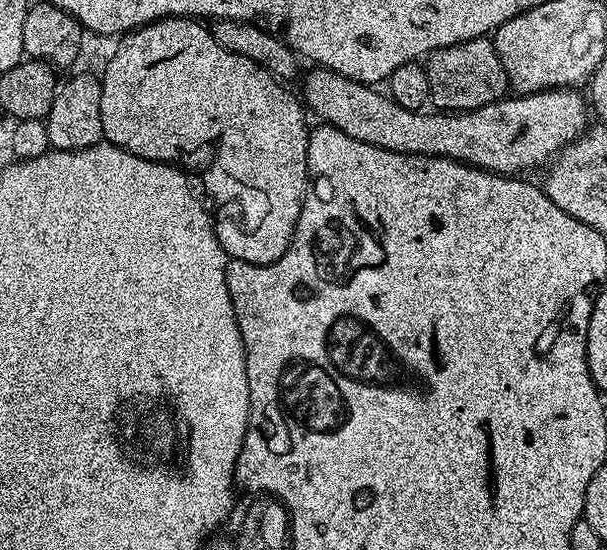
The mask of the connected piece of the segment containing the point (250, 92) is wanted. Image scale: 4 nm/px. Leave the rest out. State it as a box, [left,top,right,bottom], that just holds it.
[100,17,311,265]

